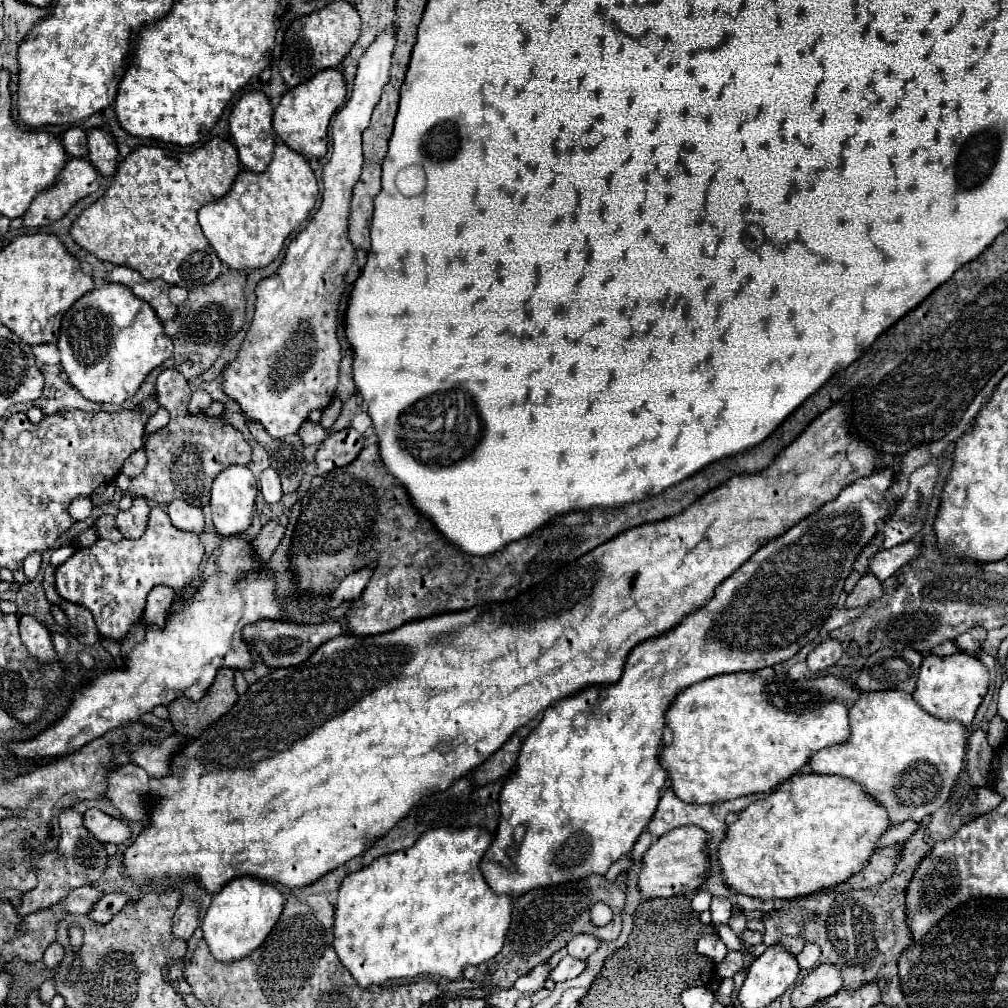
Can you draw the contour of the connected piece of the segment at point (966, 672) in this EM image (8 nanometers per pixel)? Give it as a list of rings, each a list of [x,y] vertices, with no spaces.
[[[954,653],[948,657],[926,655],[922,661],[922,669],[918,675],[918,687],[914,691],[914,699],[920,703],[924,711],[940,719],[958,719],[966,727],[972,725],[976,709],[980,707],[984,695],[988,693],[990,673],[982,665],[980,659],[968,653]]]

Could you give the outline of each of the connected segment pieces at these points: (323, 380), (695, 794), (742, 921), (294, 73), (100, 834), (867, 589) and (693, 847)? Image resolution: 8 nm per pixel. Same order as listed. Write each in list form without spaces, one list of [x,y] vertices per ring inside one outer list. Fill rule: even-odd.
[[[396,25],[386,27],[372,47],[366,49],[358,61],[358,71],[352,87],[352,95],[346,105],[336,113],[332,123],[332,157],[324,165],[324,195],[322,205],[316,215],[310,219],[304,231],[300,231],[288,245],[286,257],[280,265],[278,275],[262,279],[256,287],[256,313],[250,325],[250,331],[242,343],[238,359],[224,367],[224,393],[240,403],[246,423],[260,423],[270,437],[282,439],[290,433],[296,433],[300,425],[308,419],[308,413],[314,409],[326,409],[334,399],[334,389],[338,383],[338,365],[340,365],[340,341],[338,341],[338,307],[346,291],[346,273],[354,263],[354,247],[348,241],[348,213],[352,201],[354,183],[360,179],[362,171],[362,131],[370,125],[370,115],[378,105],[382,87],[388,83],[390,59],[394,51]]]
[[[764,667],[750,673],[710,677],[684,689],[666,711],[670,743],[662,747],[660,763],[670,773],[674,793],[686,803],[722,803],[742,795],[770,793],[806,767],[816,751],[850,739],[848,709],[858,697],[860,689],[838,675],[796,681],[786,673]]]
[[[734,909],[734,911],[732,911],[732,917],[730,917],[730,923],[728,923],[728,925],[730,925],[730,929],[732,929],[734,933],[738,933],[738,935],[746,929],[746,917],[742,915],[740,909]]]
[[[334,1],[328,7],[300,17],[286,31],[284,55],[280,61],[280,75],[288,87],[296,87],[324,69],[338,69],[342,59],[350,53],[350,47],[360,37],[360,15],[346,1]]]
[[[88,809],[84,815],[84,825],[96,839],[104,843],[126,843],[132,837],[132,831],[124,819],[110,817],[98,809]]]
[[[866,573],[854,587],[854,591],[848,595],[846,599],[846,607],[862,607],[868,603],[878,601],[878,597],[882,597],[882,583],[872,575]]]
[[[696,825],[672,829],[670,833],[656,839],[656,843],[652,843],[652,847],[646,851],[644,867],[638,875],[638,885],[642,889],[642,895],[648,899],[672,897],[672,895],[684,895],[702,887],[710,873],[708,843],[710,843],[710,835]]]

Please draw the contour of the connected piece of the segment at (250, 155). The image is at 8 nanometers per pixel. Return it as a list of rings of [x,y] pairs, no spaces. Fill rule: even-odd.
[[[252,91],[238,99],[238,103],[234,105],[230,113],[230,133],[234,139],[236,151],[240,155],[240,163],[246,167],[246,171],[262,173],[272,161],[272,149],[276,145],[276,139],[272,139],[274,135],[272,105],[270,105],[270,99],[262,91]]]

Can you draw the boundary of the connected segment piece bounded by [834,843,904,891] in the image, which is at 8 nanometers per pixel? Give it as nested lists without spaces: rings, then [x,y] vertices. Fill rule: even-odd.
[[[894,843],[886,849],[880,849],[872,855],[870,863],[856,875],[852,875],[846,883],[834,887],[838,891],[844,891],[844,889],[866,889],[866,887],[874,887],[878,883],[882,883],[882,879],[888,879],[894,871],[896,871],[896,865],[900,861],[904,853],[904,845],[902,843]]]

